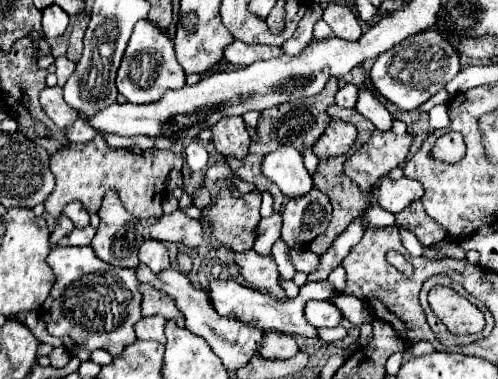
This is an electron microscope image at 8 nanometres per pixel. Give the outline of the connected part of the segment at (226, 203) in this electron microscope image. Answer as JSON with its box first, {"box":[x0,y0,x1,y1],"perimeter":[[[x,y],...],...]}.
{"box":[209,190,262,252],"perimeter":[[[223,190],[209,212],[213,236],[235,252],[253,248],[255,228],[261,220],[261,202],[262,196],[259,191],[235,198],[229,190]]]}

